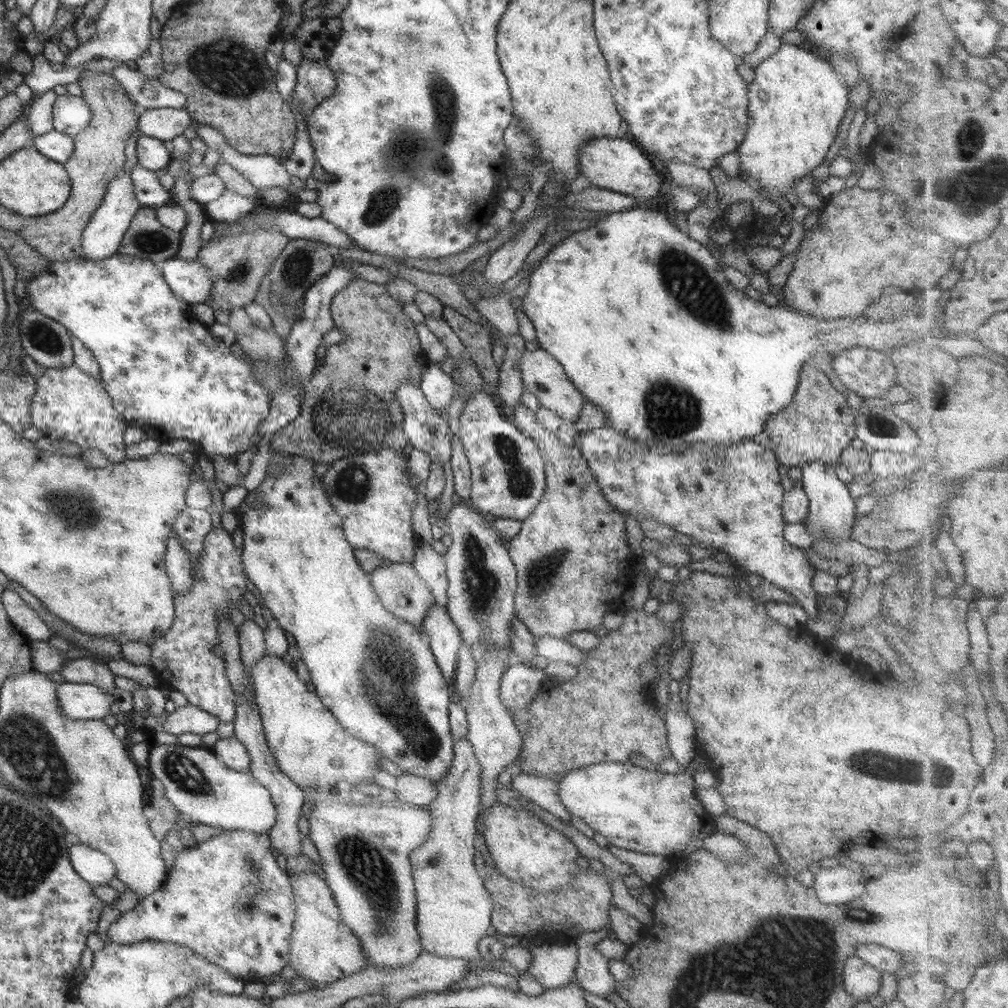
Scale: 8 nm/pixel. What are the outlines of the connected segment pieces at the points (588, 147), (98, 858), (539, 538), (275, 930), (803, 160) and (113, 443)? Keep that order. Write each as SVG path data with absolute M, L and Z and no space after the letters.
M627 137L594 138L588 144L582 144L577 157L579 174L584 176L592 187L621 192L639 201L648 200L658 193L660 183L656 169L652 166L653 159Z
M82 843L70 846L74 870L92 887L108 885L116 877L117 868L108 855Z
M521 402L518 403L513 410L508 414L511 421L516 425L518 430L527 434L541 450L541 455L545 460L545 475L546 475L546 490L544 497L540 502L540 505L534 510L534 513L522 521L522 528L520 533L517 534L512 540L506 542L508 546L508 553L510 553L510 559L517 570L517 589L515 592L515 616L520 619L520 622L528 628L528 631L535 636L552 636L561 639L568 638L569 634L574 632L602 632L602 619L609 611L622 610L622 598L624 591L633 584L636 579L634 568L630 568L628 564L634 562L635 558L630 552L628 547L628 533L626 533L625 517L618 510L614 509L614 504L606 501L606 497L602 495L602 489L598 486L596 477L589 469L588 463L584 460L582 453L574 444L572 447L566 447L557 437L556 432L552 432L547 428L544 428L541 424L538 424L535 413L529 410L527 406L524 406Z
M230 830L228 833L216 835L212 837L212 839L208 839L208 841L204 841L199 845L190 848L185 847L183 851L178 852L172 868L168 868L167 879L163 888L145 896L138 906L125 912L122 917L110 925L107 931L109 941L116 944L134 944L134 942L151 940L181 944L193 950L196 954L199 954L202 960L208 960L208 962L220 966L220 968L226 970L230 976L234 976L234 978L244 981L245 983L262 981L263 977L271 977L280 974L282 969L286 968L288 965L293 924L296 918L296 903L293 899L290 874L280 869L280 866L276 863L276 854L277 853L271 845L268 833L257 835L255 832L246 832L242 830Z
M781 43L776 54L764 59L754 68L754 81L749 84L748 90L747 131L737 150L740 155L739 172L745 172L749 176L749 182L759 191L767 188L784 197L796 180L810 175L825 162L824 157L838 136L840 120L846 114L849 92L846 82L834 71L824 55L816 54L804 46Z
M75 364L66 368L46 369L36 379L37 393L31 400L31 419L44 434L54 441L67 440L84 450L94 448L104 453L110 463L123 462L124 432L129 424L113 407L112 399L103 384L81 371Z

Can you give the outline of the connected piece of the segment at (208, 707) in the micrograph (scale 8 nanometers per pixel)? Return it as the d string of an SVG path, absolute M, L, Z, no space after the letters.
M222 525L215 526L216 528L212 528L211 532L206 534L204 539L204 548L202 548L202 552L200 552L200 558L198 558L198 562L196 562L196 565L192 566L193 571L191 572L191 577L193 578L193 585L192 588L189 588L185 593L180 593L179 595L174 594L174 606L175 606L175 618L174 618L174 624L172 624L172 628L170 630L166 631L164 633L164 636L161 636L160 638L156 638L156 640L153 640L151 642L151 653L150 653L150 664L151 670L155 674L155 678L157 682L159 682L159 687L165 687L168 688L170 691L176 690L178 692L181 692L189 702L190 705L197 706L198 708L201 708L202 710L205 710L206 712L209 712L212 716L215 716L219 722L233 722L236 709L235 709L235 696L236 693L234 692L234 689L232 688L231 682L228 680L227 674L226 674L226 663L222 658L219 658L218 656L214 655L212 653L212 648L214 646L219 645L219 634L218 634L218 622L216 622L216 617L218 615L222 615L222 617L226 617L226 619L230 618L230 610L228 609L231 604L235 604L235 606L240 606L240 598L245 598L244 594L247 592L246 588L246 582L247 582L247 572L245 571L244 565L241 562L241 552L236 549L236 546L234 546L233 537L232 534L226 532L226 530L223 529Z

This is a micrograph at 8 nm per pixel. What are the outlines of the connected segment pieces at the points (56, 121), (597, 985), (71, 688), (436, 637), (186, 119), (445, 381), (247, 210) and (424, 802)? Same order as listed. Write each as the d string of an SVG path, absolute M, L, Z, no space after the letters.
M70 93L60 95L53 104L53 130L65 132L74 139L87 128L92 115L88 103L82 97Z
M611 920L609 927L606 925L597 930L587 931L576 939L578 966L574 982L584 991L603 999L617 993L616 983L610 975L609 960L594 945L609 937L617 939L617 935L611 932Z
M88 683L57 685L57 699L66 716L76 720L102 720L115 703L112 692Z
M434 601L427 612L422 629L423 633L429 636L430 648L434 653L436 662L445 676L446 682L452 686L457 654L463 638L443 606Z
M145 109L140 113L138 128L143 136L162 141L173 141L191 124L191 116L184 109Z
M427 360L419 384L428 402L447 420L446 408L454 396L455 384L452 377L442 370L441 363Z
M227 188L218 200L205 204L203 209L208 220L221 225L237 222L242 217L254 213L257 207L258 202L253 198L240 196L237 192Z
M410 773L396 777L392 790L398 800L421 807L428 806L438 796L438 789L433 780Z

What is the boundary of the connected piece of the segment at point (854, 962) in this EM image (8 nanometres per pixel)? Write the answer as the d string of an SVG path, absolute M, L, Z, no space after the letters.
M850 955L846 958L843 969L843 984L846 993L859 1001L866 1001L877 994L882 986L882 973L864 963L860 957Z

